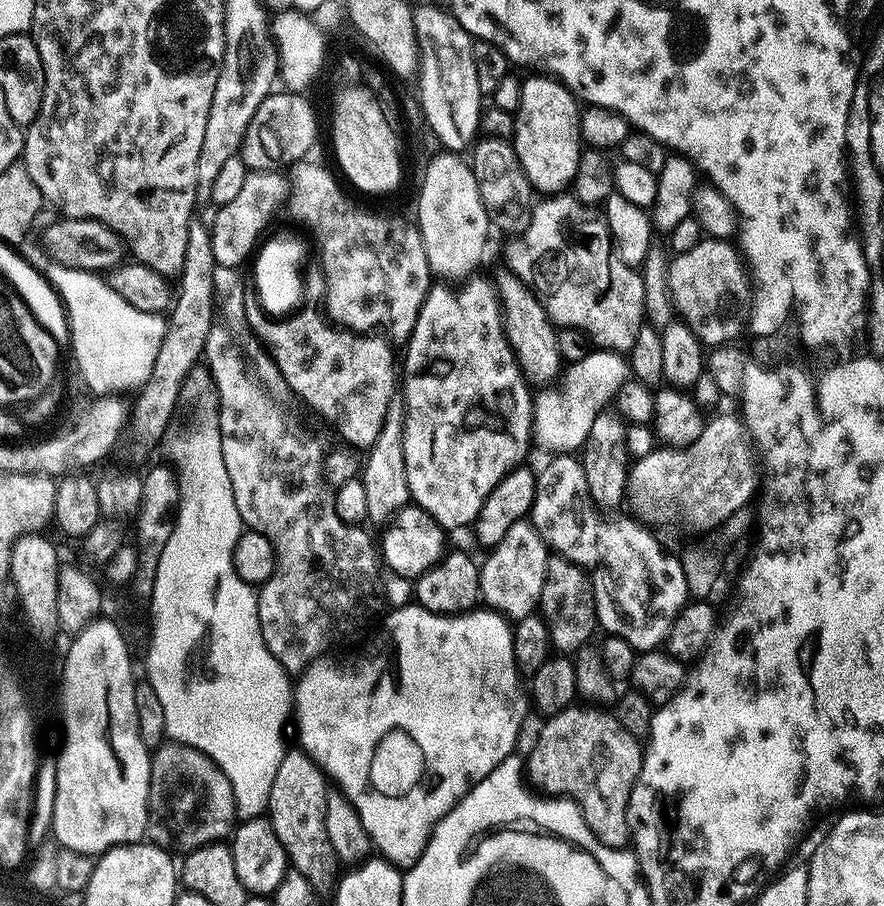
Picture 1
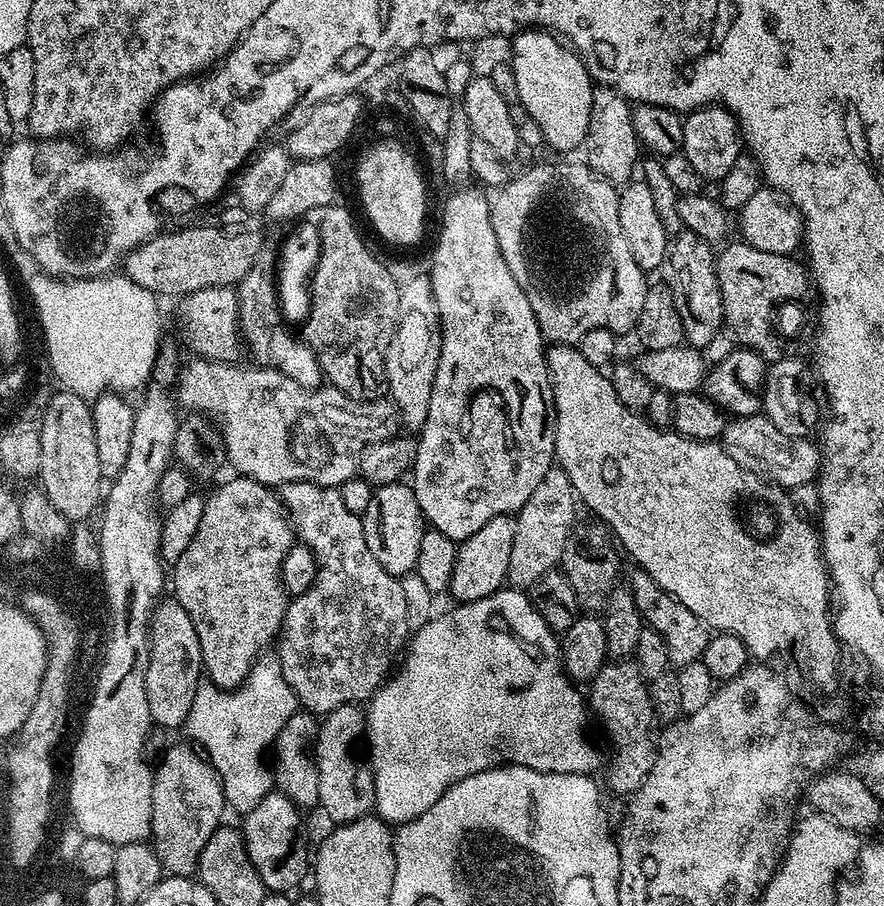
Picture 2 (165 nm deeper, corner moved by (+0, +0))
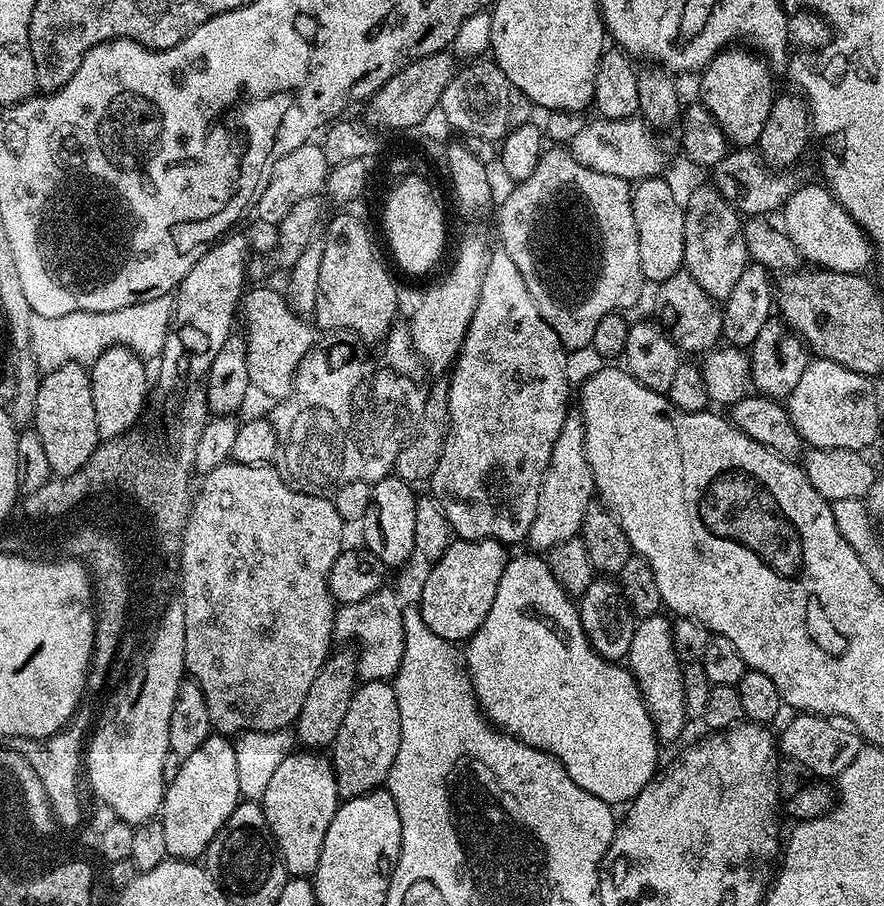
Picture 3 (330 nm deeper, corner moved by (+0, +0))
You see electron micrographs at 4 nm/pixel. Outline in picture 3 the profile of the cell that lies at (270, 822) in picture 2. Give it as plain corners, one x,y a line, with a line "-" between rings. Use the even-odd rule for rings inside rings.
294,750
278,766
278,770
266,785
266,794
262,807
266,814
268,829
272,831
272,838
280,861
286,866
289,877
311,877
318,866
318,858
322,858
322,842
326,842
326,830
330,830
330,822
334,822
334,814
342,803
338,790
336,775
332,769
331,759
316,750

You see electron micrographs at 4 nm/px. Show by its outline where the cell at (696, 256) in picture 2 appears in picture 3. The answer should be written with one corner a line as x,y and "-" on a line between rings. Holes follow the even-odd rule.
704,182
701,188
696,188
689,194
688,200
686,196
684,229
686,230
686,240
683,271
688,272
690,278
694,278
694,282
698,282
698,286
702,286
702,290
706,290
706,294
710,294
710,298
714,298
718,302
725,301
750,263
741,213
737,212
736,207
726,198
722,198
722,194
718,194
718,190
713,188
711,183

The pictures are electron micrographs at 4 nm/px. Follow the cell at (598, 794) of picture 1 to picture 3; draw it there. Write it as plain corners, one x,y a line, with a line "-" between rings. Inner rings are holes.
667,615
643,617
634,630
634,642
626,657
626,667
635,678
644,695
644,705
652,714
652,725
656,728
656,739
676,740
684,732
684,724
689,723
686,714
686,690
682,690
682,659
672,641
673,621

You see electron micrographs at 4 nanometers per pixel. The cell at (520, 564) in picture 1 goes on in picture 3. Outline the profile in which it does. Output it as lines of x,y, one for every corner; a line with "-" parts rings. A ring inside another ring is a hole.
570,414
564,419
558,442
554,442
548,469
540,483
536,517
528,531
527,547
532,547
529,548
532,550
547,550
558,546
558,542
577,539
582,522
586,518
586,510
594,503
595,491
596,483
586,462
584,420
578,414

